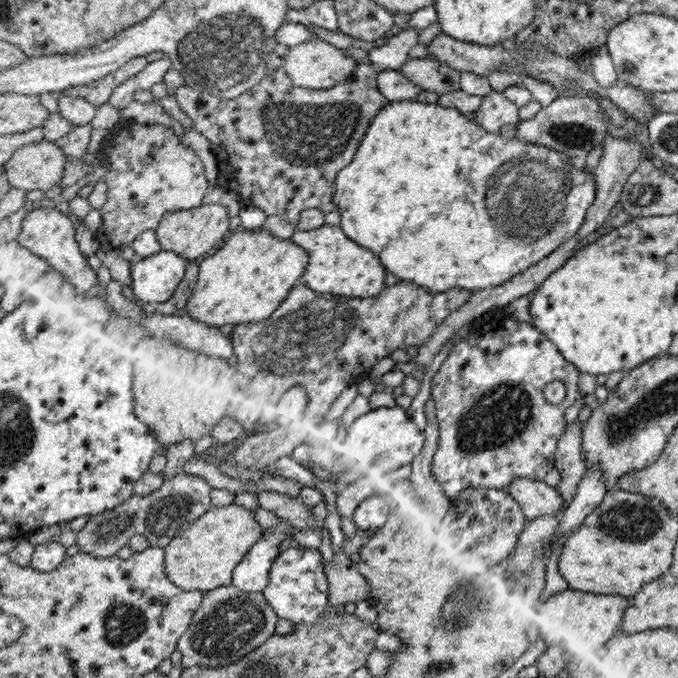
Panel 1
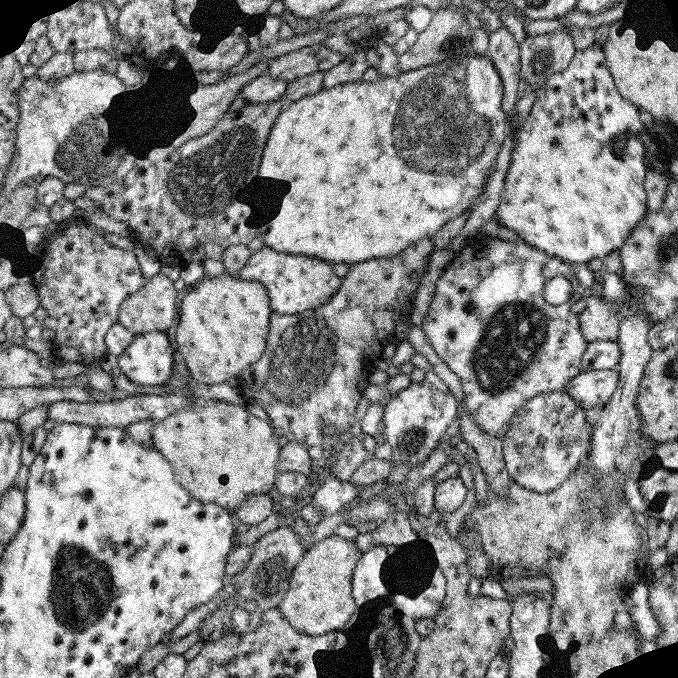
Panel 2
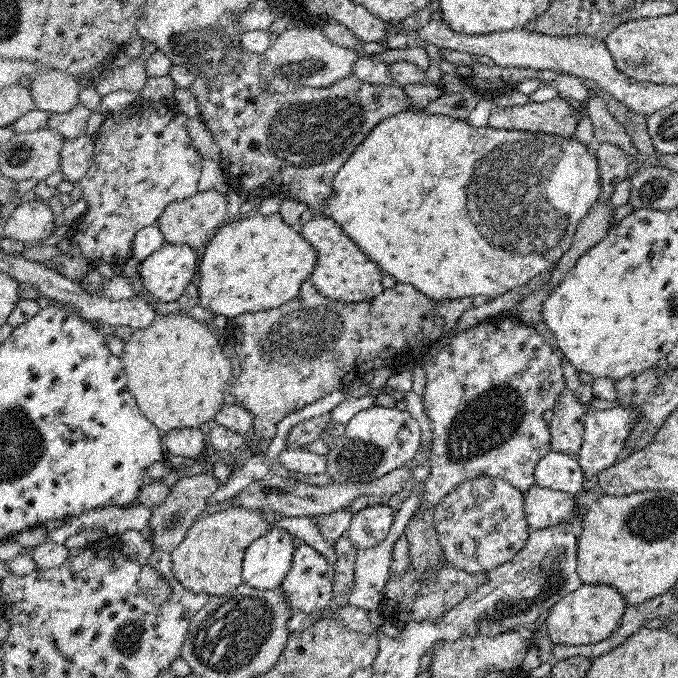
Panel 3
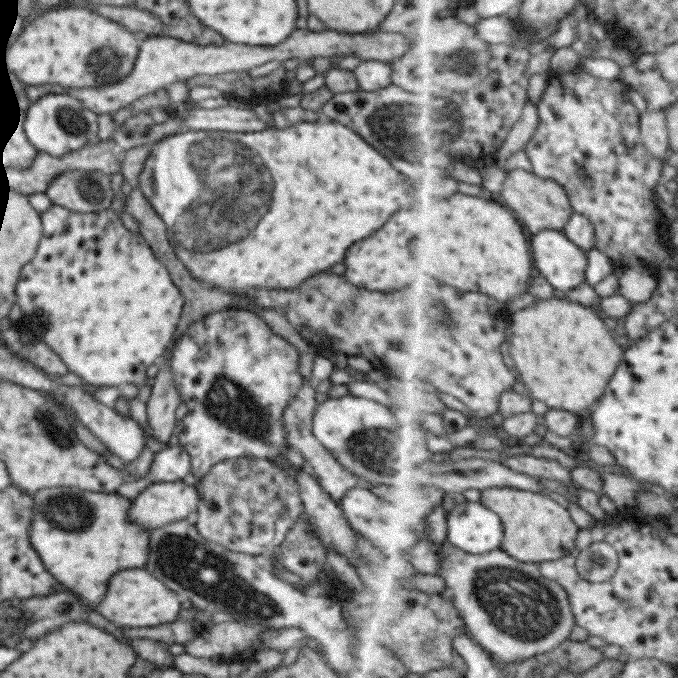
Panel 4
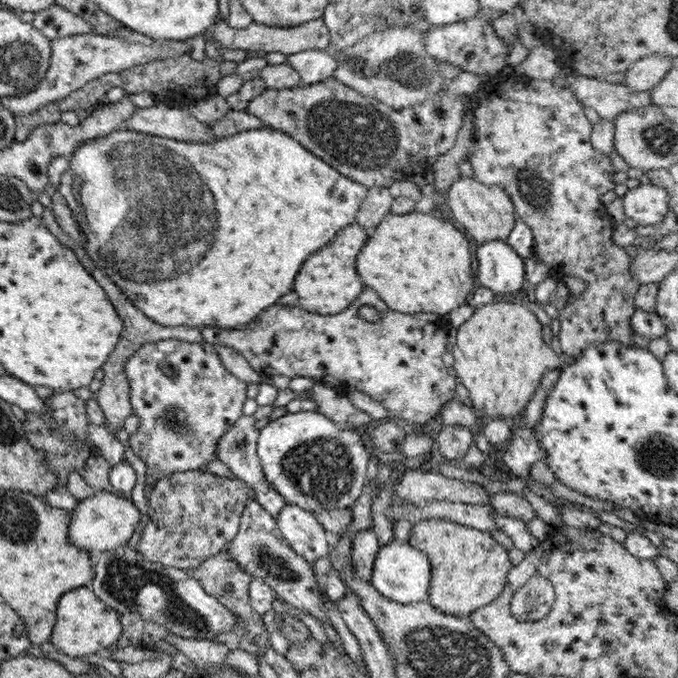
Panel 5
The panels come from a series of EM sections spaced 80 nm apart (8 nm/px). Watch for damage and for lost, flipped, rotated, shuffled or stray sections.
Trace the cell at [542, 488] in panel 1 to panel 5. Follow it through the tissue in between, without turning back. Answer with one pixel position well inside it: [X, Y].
[103, 523]

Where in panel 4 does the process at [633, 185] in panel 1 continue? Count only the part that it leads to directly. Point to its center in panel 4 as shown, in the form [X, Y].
[82, 192]

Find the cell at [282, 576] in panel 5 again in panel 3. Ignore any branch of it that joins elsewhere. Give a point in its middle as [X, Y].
[483, 393]

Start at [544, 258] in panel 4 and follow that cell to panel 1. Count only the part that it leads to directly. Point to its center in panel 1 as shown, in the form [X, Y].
[155, 278]

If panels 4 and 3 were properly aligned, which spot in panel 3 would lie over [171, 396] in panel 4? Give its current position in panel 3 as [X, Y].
[554, 402]

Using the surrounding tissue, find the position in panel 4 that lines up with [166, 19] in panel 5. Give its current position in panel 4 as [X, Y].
[246, 26]

